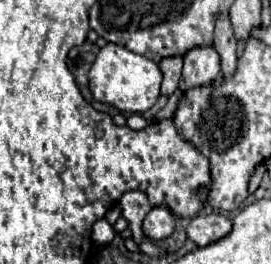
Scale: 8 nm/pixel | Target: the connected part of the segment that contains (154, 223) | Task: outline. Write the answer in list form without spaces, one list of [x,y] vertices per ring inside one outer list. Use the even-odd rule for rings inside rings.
[[[165,206],[151,208],[151,212],[143,220],[143,232],[151,240],[165,240],[173,234],[173,230],[175,230],[175,216]]]

